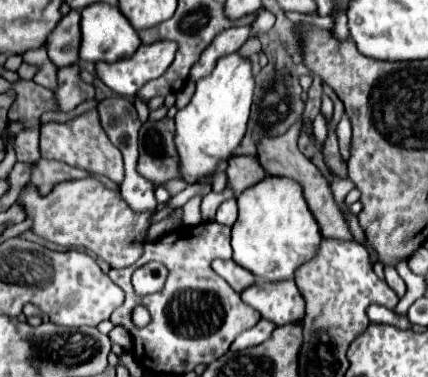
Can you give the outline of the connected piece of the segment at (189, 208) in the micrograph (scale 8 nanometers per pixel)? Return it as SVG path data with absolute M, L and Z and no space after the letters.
M194 196L194 198L190 198L184 206L182 206L182 210L184 210L184 224L188 224L188 226L196 226L196 224L200 224L202 220L200 220L200 196Z

